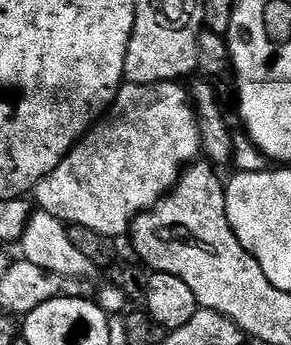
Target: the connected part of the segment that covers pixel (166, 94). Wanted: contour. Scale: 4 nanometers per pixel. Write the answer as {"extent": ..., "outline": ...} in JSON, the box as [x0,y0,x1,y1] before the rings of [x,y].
{"extent":[33,81,202,240],"outline":[[[175,81],[148,85],[126,83],[119,87],[112,104],[118,115],[103,117],[91,126],[62,158],[60,165],[35,185],[33,202],[71,227],[84,225],[84,229],[96,229],[96,233],[107,235],[112,240],[117,240],[118,235],[125,236],[134,218],[154,210],[155,205],[177,185],[187,166],[199,158],[202,142],[198,120],[194,118],[191,96],[182,86],[181,82]]]}

